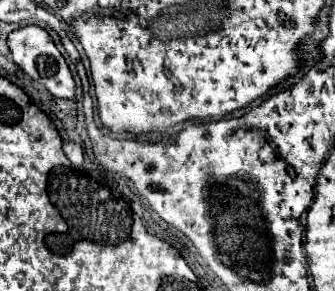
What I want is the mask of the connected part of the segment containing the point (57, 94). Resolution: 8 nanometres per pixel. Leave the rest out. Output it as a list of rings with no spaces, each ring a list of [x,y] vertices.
[[[24,26],[20,30],[14,30],[8,34],[8,48],[12,52],[14,62],[36,82],[40,82],[54,98],[66,98],[72,100],[74,98],[74,82],[72,82],[72,72],[64,60],[64,56],[60,54],[60,50],[56,48],[52,36],[40,28],[40,26]]]

